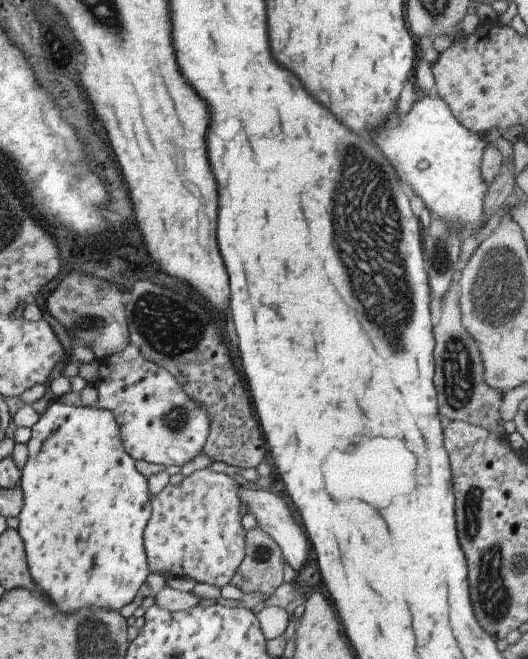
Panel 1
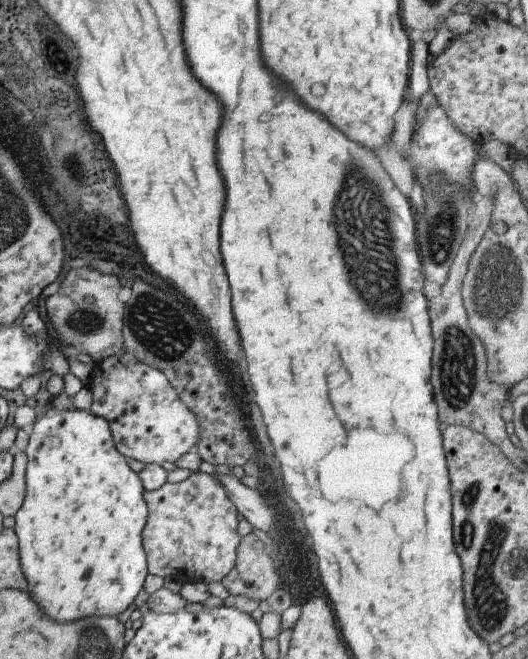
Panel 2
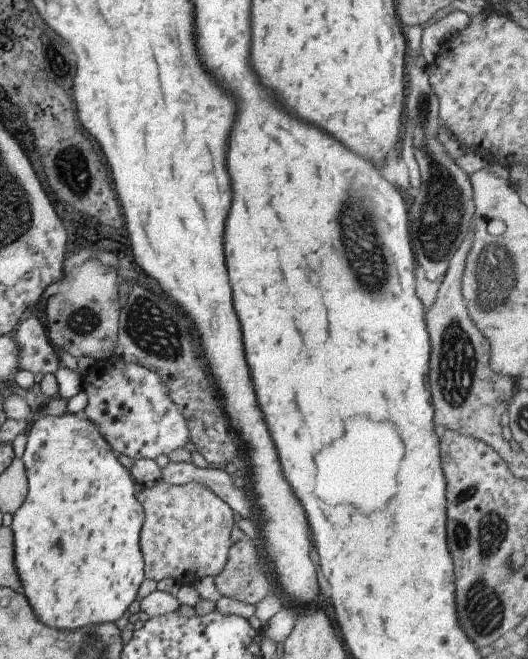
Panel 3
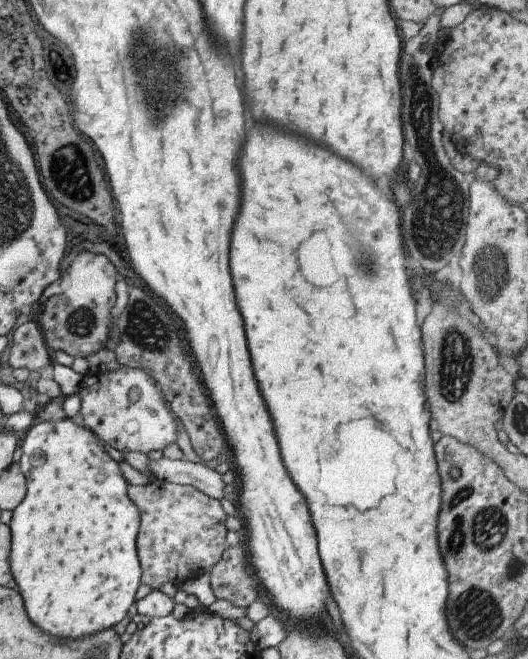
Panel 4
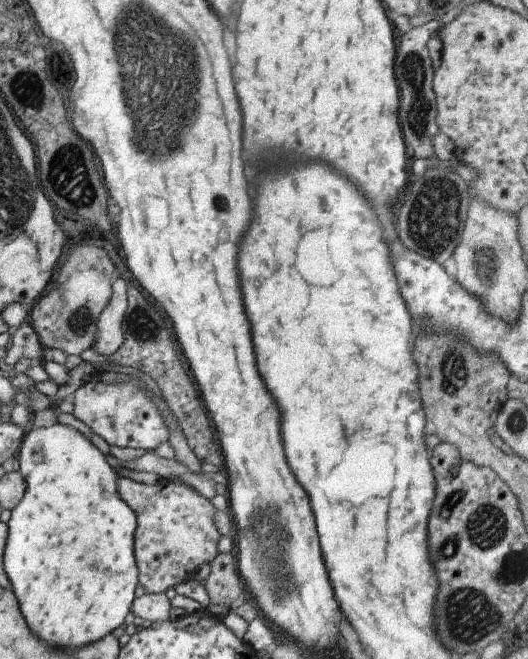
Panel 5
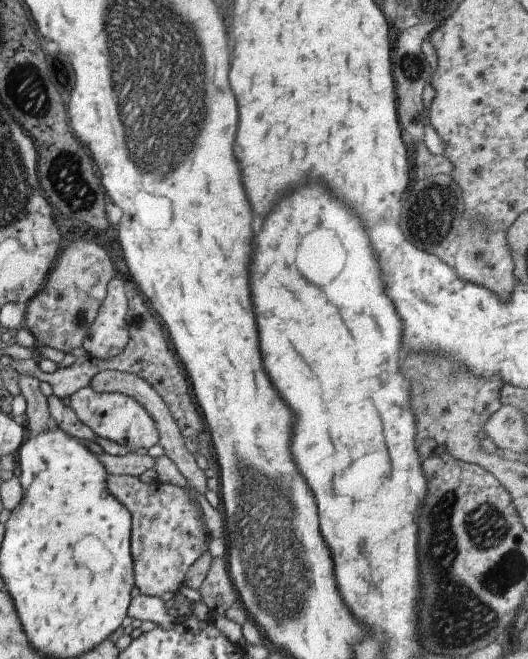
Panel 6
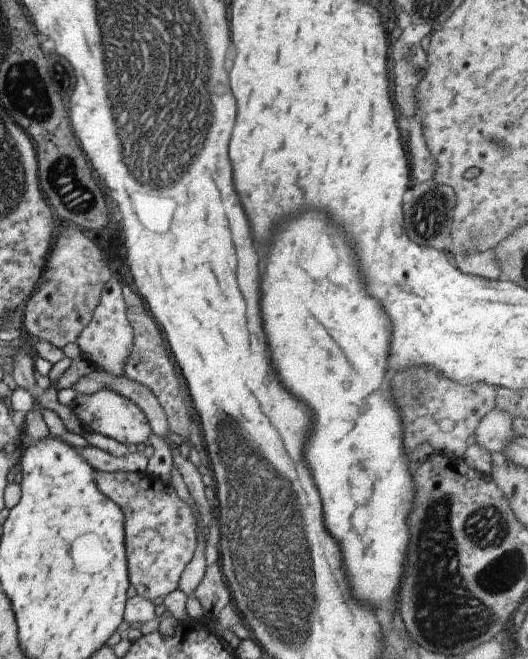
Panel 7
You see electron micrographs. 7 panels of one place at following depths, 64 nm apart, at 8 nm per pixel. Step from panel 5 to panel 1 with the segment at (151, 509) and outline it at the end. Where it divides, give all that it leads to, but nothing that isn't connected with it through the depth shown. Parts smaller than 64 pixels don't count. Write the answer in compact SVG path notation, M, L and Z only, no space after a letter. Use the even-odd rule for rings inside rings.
M203 468L174 486L169 483L158 494L150 496L151 516L144 530L144 548L148 557L150 572L168 577L189 577L196 582L222 587L230 583L240 568L246 554L246 530L242 528L240 494L238 482L227 474Z

